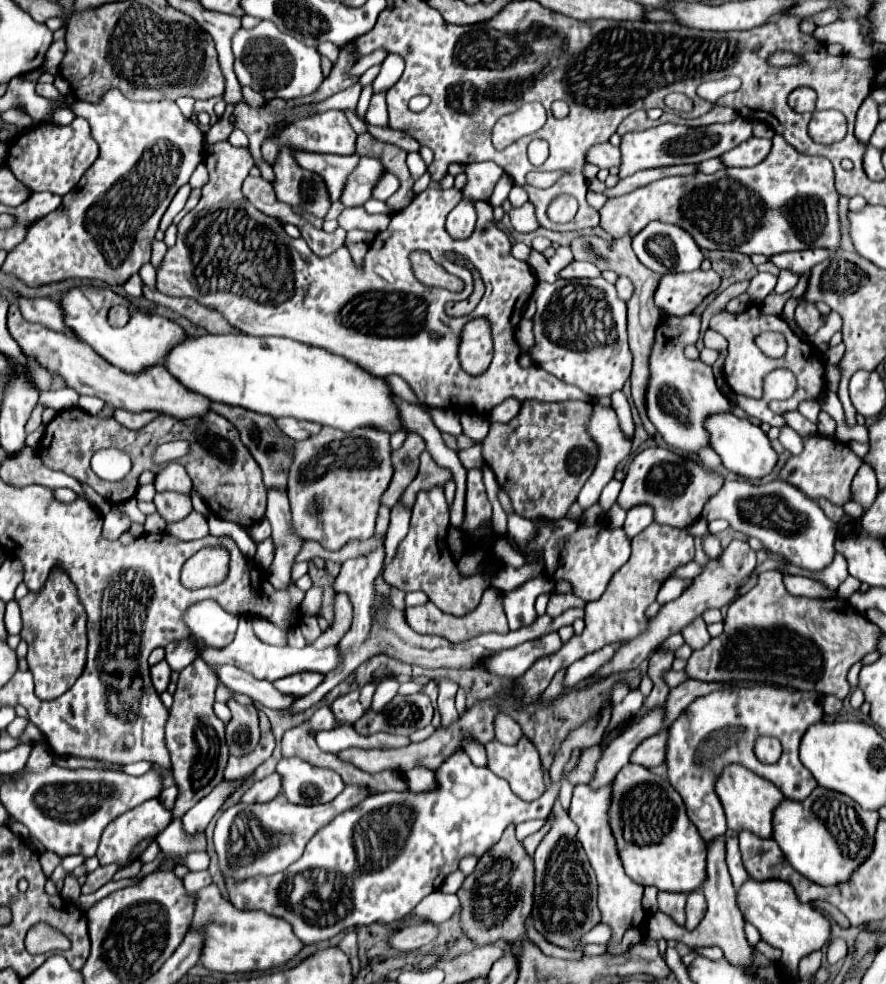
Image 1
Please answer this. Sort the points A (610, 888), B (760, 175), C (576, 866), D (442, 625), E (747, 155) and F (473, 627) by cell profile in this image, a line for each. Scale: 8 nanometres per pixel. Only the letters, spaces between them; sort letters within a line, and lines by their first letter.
A
B
C
D F
E

